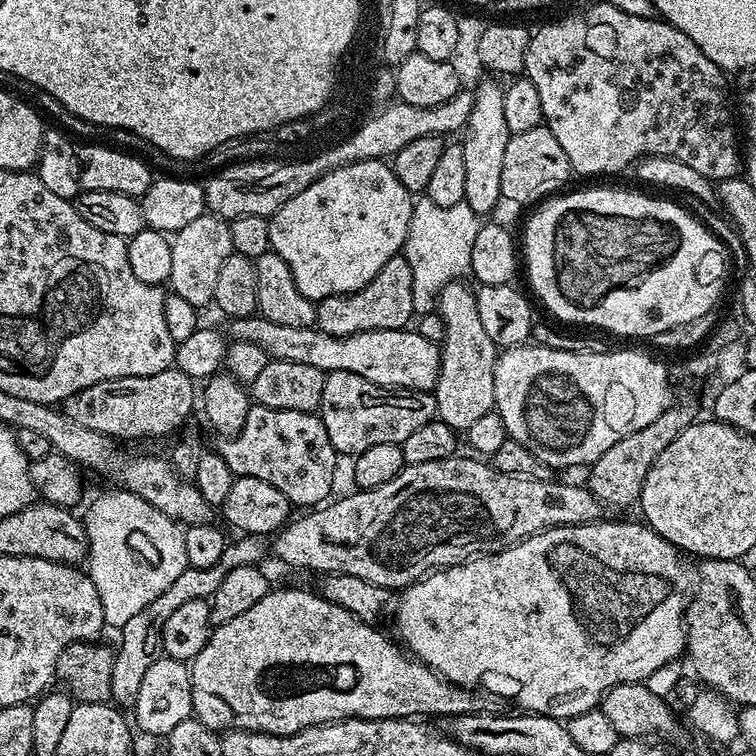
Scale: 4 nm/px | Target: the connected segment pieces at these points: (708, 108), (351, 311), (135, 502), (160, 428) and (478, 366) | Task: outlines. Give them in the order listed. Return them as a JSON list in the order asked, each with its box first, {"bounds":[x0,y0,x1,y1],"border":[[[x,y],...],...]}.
[{"bounds":[523,2,742,182],"border":[[[610,2],[604,4],[592,4],[585,12],[576,12],[573,16],[564,16],[561,20],[556,20],[553,24],[544,24],[537,32],[533,31],[528,38],[528,49],[526,50],[526,62],[524,63],[523,75],[530,82],[534,82],[534,86],[538,89],[538,95],[542,98],[542,114],[544,115],[544,124],[554,134],[554,138],[558,138],[558,143],[562,145],[562,150],[566,150],[566,158],[570,158],[570,166],[573,173],[581,172],[584,176],[604,176],[607,172],[620,172],[623,168],[631,169],[637,160],[644,159],[645,156],[661,156],[662,158],[674,158],[678,162],[686,162],[686,166],[690,166],[693,170],[698,170],[698,174],[702,174],[708,180],[719,182],[726,178],[734,178],[741,175],[742,172],[742,148],[736,145],[736,132],[738,136],[738,128],[732,125],[732,108],[728,105],[728,88],[730,92],[730,80],[724,69],[719,68],[714,62],[710,62],[710,58],[706,58],[706,54],[702,54],[702,50],[698,50],[698,46],[690,38],[686,38],[686,34],[682,34],[682,30],[678,30],[674,25],[669,24],[663,18],[653,18],[650,16],[631,16],[626,14],[626,10],[618,10],[618,6],[614,6]]]},{"bounds":[315,254,414,336],"border":[[[403,254],[390,258],[386,266],[362,290],[357,292],[347,292],[345,296],[331,296],[316,304],[316,322],[315,327],[321,328],[326,334],[335,336],[349,336],[358,334],[366,330],[398,330],[399,328],[408,328],[410,321],[414,316],[414,274],[410,274],[410,266],[406,262]]]},{"bounds":[82,488,188,630],"border":[[[121,488],[112,490],[94,499],[82,519],[88,542],[86,564],[89,564],[89,576],[102,602],[104,622],[107,627],[119,630],[182,574],[188,567],[188,559],[184,528],[177,521],[133,492]]]},{"bounds":[62,372,193,442],"border":[[[163,372],[98,382],[64,401],[62,410],[74,418],[74,422],[86,426],[86,430],[98,430],[98,434],[106,434],[120,442],[156,440],[182,427],[192,412],[193,385],[183,375],[172,375]]]},{"bounds":[434,282,498,430],"border":[[[464,282],[446,285],[443,290],[440,291],[440,298],[438,301],[438,311],[442,318],[442,322],[444,323],[444,339],[440,349],[440,373],[438,374],[438,382],[434,389],[434,395],[436,398],[436,415],[439,420],[446,422],[446,426],[450,426],[457,430],[466,430],[475,422],[475,420],[482,418],[482,414],[491,412],[496,407],[496,398],[494,396],[494,366],[496,365],[498,349],[496,343],[490,338],[490,334],[486,334],[486,329],[482,327],[482,321],[478,314],[478,302],[476,301],[475,291],[473,291],[471,287],[468,289],[466,285],[467,283]]]}]

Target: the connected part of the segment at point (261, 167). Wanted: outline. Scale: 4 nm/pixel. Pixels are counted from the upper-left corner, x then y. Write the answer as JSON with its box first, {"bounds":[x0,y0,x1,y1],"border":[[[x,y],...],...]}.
{"bounds":[204,90,474,221],"border":[[[462,90],[450,98],[450,102],[442,102],[442,106],[427,108],[426,106],[410,106],[399,102],[389,103],[382,109],[377,116],[372,116],[353,136],[345,138],[341,144],[336,144],[333,148],[328,148],[325,152],[320,152],[317,156],[312,156],[309,160],[288,160],[283,158],[267,158],[265,160],[254,160],[247,165],[244,180],[240,176],[228,176],[232,174],[216,174],[204,184],[204,203],[207,211],[213,216],[220,216],[226,221],[232,221],[234,218],[242,218],[246,214],[258,214],[259,216],[271,217],[273,212],[278,211],[283,204],[290,202],[294,194],[302,194],[306,186],[314,183],[319,176],[330,171],[332,168],[341,168],[343,164],[353,164],[359,160],[384,160],[395,156],[402,146],[410,146],[417,138],[426,138],[427,136],[447,137],[447,132],[459,133],[467,128],[470,110],[474,110],[474,95],[471,91]]]}

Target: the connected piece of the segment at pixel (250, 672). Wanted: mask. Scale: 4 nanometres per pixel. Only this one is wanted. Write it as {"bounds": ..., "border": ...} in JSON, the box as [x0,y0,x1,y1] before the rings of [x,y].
{"bounds":[190,588,497,736],"border":[[[280,588],[269,590],[267,594],[246,614],[238,614],[238,618],[230,618],[230,622],[217,624],[212,629],[212,635],[208,637],[206,646],[190,661],[192,673],[192,716],[202,722],[210,731],[223,734],[229,730],[243,730],[246,732],[265,732],[271,736],[289,736],[298,734],[307,728],[313,728],[319,724],[333,724],[335,720],[407,720],[409,718],[432,718],[428,716],[465,716],[471,712],[492,714],[497,711],[497,697],[485,694],[483,691],[473,691],[471,688],[463,688],[442,679],[434,669],[423,664],[422,661],[413,658],[399,643],[387,640],[379,631],[379,627],[362,622],[354,614],[347,612],[342,606],[334,606],[334,602],[324,599],[315,591],[303,592],[300,588]]]}

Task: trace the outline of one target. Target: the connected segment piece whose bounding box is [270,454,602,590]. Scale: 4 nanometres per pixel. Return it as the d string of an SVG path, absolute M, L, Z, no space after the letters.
M457 454L438 462L410 464L382 486L352 490L341 500L333 499L323 506L313 507L305 511L308 512L305 516L289 519L271 537L271 555L273 552L282 563L292 568L309 568L315 574L354 574L354 578L366 578L366 582L374 582L374 586L403 590L429 572L462 564L481 554L499 552L536 532L567 524L592 524L601 519L600 500L594 498L583 483L559 484L549 478L531 480L511 476L502 474L483 459L471 459Z

